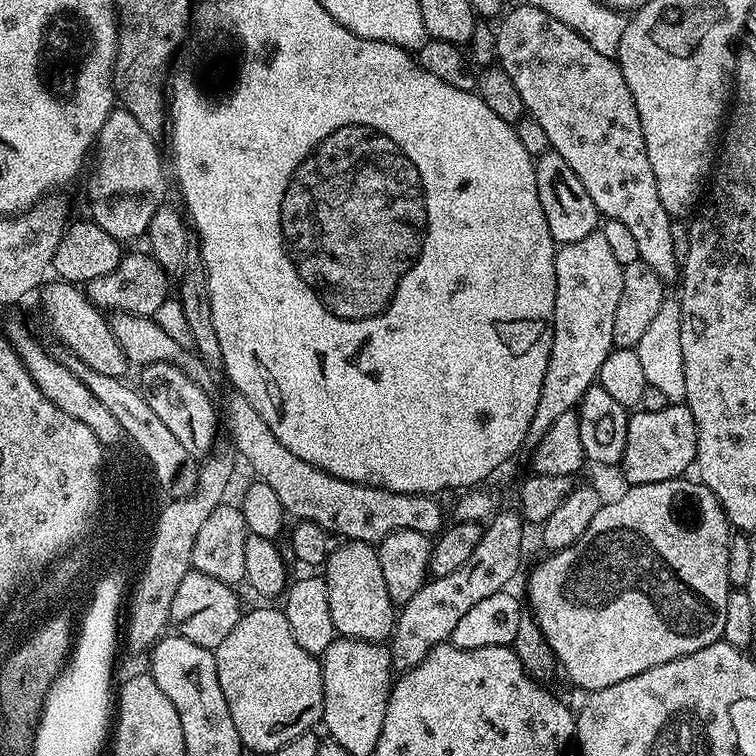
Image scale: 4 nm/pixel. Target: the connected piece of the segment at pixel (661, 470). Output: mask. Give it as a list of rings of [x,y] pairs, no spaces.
[[[670,402],[664,410],[649,411],[636,410],[628,417],[626,442],[624,453],[620,459],[619,471],[624,471],[629,485],[649,484],[650,482],[666,482],[683,477],[687,468],[691,469],[696,463],[696,423],[694,414],[690,414],[687,404],[683,402]]]

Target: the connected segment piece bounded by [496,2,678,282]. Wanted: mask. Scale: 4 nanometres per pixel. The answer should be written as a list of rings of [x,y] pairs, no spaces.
[[[529,2],[511,8],[499,21],[496,56],[500,59],[497,60],[498,67],[514,78],[514,86],[518,94],[522,94],[527,115],[535,118],[538,126],[546,130],[549,149],[562,154],[574,174],[582,178],[582,186],[586,186],[586,194],[594,198],[601,217],[622,222],[634,233],[640,261],[650,266],[660,280],[671,282],[675,276],[677,279],[678,261],[674,258],[674,241],[670,235],[674,220],[662,206],[662,198],[658,198],[658,182],[654,178],[654,166],[650,166],[646,154],[646,138],[642,134],[638,106],[634,106],[634,94],[630,94],[630,86],[626,86],[626,78],[622,78],[619,63],[594,50],[574,30]]]

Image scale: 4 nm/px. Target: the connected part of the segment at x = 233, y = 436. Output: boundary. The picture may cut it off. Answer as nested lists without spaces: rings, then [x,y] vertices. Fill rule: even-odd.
[[[233,391],[231,395],[224,408],[228,415],[227,435],[236,446],[239,459],[243,463],[245,460],[256,471],[258,479],[278,494],[289,517],[314,522],[333,537],[340,536],[336,538],[375,545],[398,530],[416,530],[431,538],[441,531],[440,504],[435,495],[395,492],[369,484],[355,484],[310,466],[310,462],[302,462],[298,454],[290,454],[290,450],[274,438],[270,426],[262,422],[262,414],[246,402],[243,394]]]

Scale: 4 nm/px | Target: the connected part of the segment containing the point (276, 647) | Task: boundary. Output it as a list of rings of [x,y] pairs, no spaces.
[[[279,607],[276,608],[256,608],[253,612],[245,611],[240,617],[240,621],[222,638],[220,645],[214,650],[216,653],[216,665],[218,666],[218,682],[222,686],[222,694],[226,694],[226,702],[230,706],[230,718],[234,718],[234,730],[238,730],[238,738],[245,749],[252,752],[264,752],[270,754],[278,750],[285,742],[290,742],[290,738],[298,738],[298,734],[306,734],[313,731],[324,719],[324,679],[320,669],[320,660],[312,656],[302,646],[298,646],[298,641],[294,639],[294,634],[290,631],[290,622],[286,622],[286,614]]]

